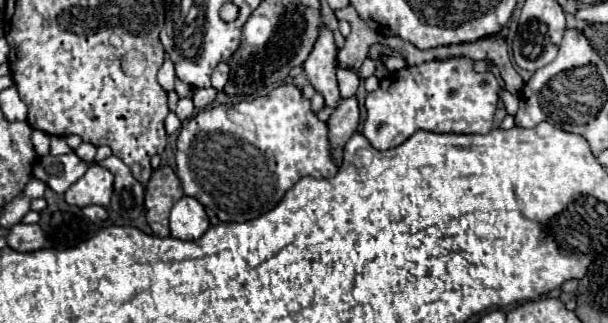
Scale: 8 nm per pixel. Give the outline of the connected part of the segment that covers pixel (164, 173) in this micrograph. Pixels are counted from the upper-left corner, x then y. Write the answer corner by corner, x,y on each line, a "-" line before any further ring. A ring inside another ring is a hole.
167,165
155,169
145,191
147,223
155,235
169,237
169,211
181,197
183,189
175,171

